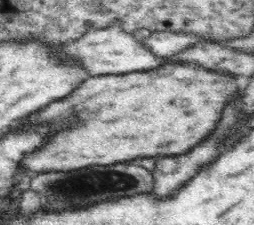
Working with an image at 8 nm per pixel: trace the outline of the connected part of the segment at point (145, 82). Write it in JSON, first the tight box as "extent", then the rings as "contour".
{"extent":[21,62,235,175],"contour":[[[166,62],[157,71],[153,69],[124,73],[123,75],[91,77],[75,93],[71,93],[69,97],[65,97],[61,101],[55,101],[55,103],[49,103],[45,109],[41,109],[37,113],[31,113],[29,117],[25,117],[25,121],[21,121],[21,125],[29,125],[29,121],[33,121],[33,125],[41,125],[41,121],[45,121],[45,125],[57,125],[57,133],[53,133],[53,137],[49,137],[49,141],[45,141],[45,145],[41,145],[41,149],[37,149],[37,153],[29,153],[29,157],[25,157],[25,161],[21,161],[21,169],[39,175],[39,173],[51,173],[51,171],[75,171],[75,169],[83,169],[83,167],[91,167],[91,165],[115,165],[119,161],[131,161],[135,157],[155,157],[155,155],[181,155],[181,153],[187,153],[191,147],[201,143],[203,137],[211,133],[211,129],[215,129],[217,121],[221,119],[221,111],[223,111],[227,99],[233,97],[233,93],[235,93],[235,83],[233,83],[232,74],[219,73],[219,75],[215,75],[215,71],[209,73],[200,65],[195,67],[192,62]]]}

